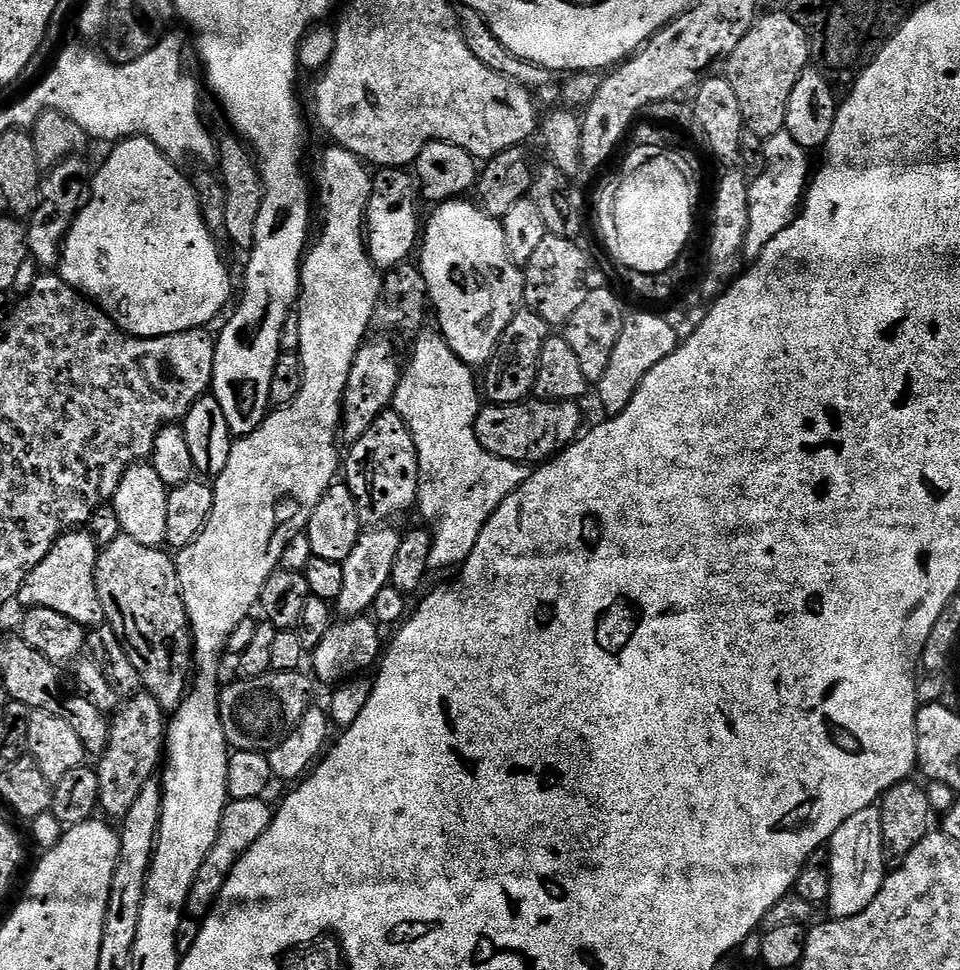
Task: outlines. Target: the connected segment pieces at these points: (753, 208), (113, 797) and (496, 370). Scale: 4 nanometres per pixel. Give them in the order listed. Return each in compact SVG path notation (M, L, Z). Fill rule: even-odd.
M788 132L767 137L763 146L765 169L760 177L751 181L749 190L749 230L743 253L749 261L758 259L762 250L770 246L772 239L792 225L810 184L809 153Z
M141 690L127 697L118 714L111 717L108 749L95 765L100 783L99 811L105 812L103 813L105 817L127 816L130 806L138 802L138 794L142 794L144 787L157 775L166 752L168 725L166 710L160 705L158 698L147 690Z
M521 310L514 314L510 326L502 330L502 338L494 354L482 368L482 396L488 404L517 404L535 393L538 362L549 335L550 325L536 312Z

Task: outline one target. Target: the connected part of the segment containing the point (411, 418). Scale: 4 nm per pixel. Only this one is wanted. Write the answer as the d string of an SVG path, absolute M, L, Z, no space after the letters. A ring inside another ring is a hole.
M438 330L415 333L416 345L412 348L412 357L407 357L400 385L392 399L392 408L406 422L410 434L414 438L414 446L418 454L418 490L416 504L418 512L436 525L431 525L432 545L428 555L428 567L452 568L463 565L470 558L474 546L478 542L478 534L486 526L486 522L506 502L514 490L518 490L528 480L530 468L527 464L515 464L513 460L503 460L486 451L476 437L476 416L482 407L482 396L478 391L478 380L472 377L473 369L450 350L446 338Z

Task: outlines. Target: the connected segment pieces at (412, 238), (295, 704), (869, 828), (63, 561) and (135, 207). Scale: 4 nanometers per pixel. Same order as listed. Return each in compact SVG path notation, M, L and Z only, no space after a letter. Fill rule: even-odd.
M381 168L372 176L372 197L366 217L366 247L368 257L377 269L395 269L409 259L407 256L411 252L413 255L422 232L422 216L420 220L416 213L416 196L418 200L417 185L403 168Z
M271 670L263 676L251 678L240 678L237 684L232 684L223 689L220 698L220 715L226 718L226 731L228 733L229 745L237 752L258 752L274 749L302 722L302 718L307 714L312 700L313 681L303 676L303 671L295 672L273 672Z
M879 807L858 810L854 818L842 824L833 834L828 852L830 866L830 894L826 905L827 915L833 920L854 918L854 914L862 914L878 898L878 890L882 890L886 875L886 853L882 838L882 818Z
M88 530L65 532L58 537L50 554L46 554L26 578L18 597L19 603L24 603L25 609L58 610L58 614L66 614L66 618L85 626L105 623L104 608L96 589L97 555L98 545Z
M131 136L129 140L119 141L116 148L104 160L104 165L100 169L95 169L90 180L90 191L83 201L80 213L76 216L71 230L60 250L60 263L58 265L58 275L70 285L75 292L82 296L87 296L92 303L103 310L108 317L114 321L122 331L130 336L165 336L166 334L178 334L179 332L189 332L195 328L204 328L208 323L223 310L228 304L228 299L232 296L232 276L228 273L228 264L224 261L224 256L220 253L221 246L216 237L207 229L203 220L203 212L199 206L199 198L192 188L191 179L179 172L177 165L169 160L166 153L158 150L152 140L147 140L145 136Z

